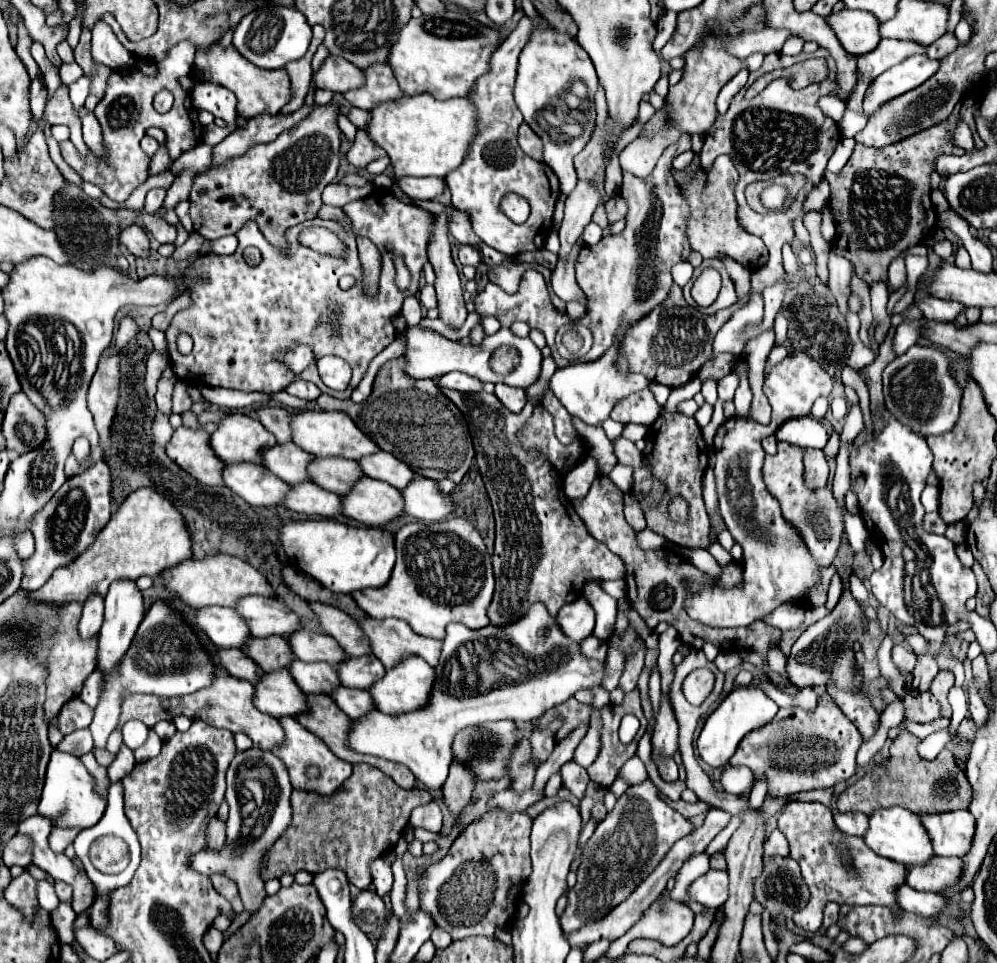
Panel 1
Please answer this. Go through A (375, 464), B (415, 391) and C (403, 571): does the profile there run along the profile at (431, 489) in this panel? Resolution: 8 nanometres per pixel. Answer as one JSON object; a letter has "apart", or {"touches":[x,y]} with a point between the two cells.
{"A":{"touches":[407,483]},"B":{"touches":[426,477]},"C":{"touches":[435,522]}}

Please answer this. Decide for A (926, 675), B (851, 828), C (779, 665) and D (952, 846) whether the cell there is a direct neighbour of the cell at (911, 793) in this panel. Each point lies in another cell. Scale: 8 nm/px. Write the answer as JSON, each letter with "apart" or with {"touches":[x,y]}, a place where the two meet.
{"A":"apart","B":{"touches":[853,811]},"C":"apart","D":{"touches":[943,811]}}

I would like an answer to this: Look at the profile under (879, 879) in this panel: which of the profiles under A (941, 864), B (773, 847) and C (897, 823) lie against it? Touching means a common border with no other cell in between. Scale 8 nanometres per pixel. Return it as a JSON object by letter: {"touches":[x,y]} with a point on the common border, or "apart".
{"A":{"touches":[905,873]},"B":{"touches":[786,839]},"C":{"touches":[882,856]}}

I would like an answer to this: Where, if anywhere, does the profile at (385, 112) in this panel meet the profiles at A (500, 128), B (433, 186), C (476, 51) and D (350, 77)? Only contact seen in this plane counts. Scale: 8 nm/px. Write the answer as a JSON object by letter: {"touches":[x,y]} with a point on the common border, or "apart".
{"A":{"touches":[473,137]},"B":{"touches":[420,176]},"C":{"touches":[434,96]},"D":"apart"}

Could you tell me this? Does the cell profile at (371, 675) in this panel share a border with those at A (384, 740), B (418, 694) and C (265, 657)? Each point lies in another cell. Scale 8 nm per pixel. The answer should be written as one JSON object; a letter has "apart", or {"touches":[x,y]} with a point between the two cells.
{"A":"apart","B":{"touches":[377,679]},"C":"apart"}

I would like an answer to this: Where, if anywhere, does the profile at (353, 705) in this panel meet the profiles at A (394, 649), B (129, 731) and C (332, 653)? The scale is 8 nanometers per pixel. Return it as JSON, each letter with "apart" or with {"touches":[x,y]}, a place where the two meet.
{"A":"apart","B":"apart","C":"apart"}

